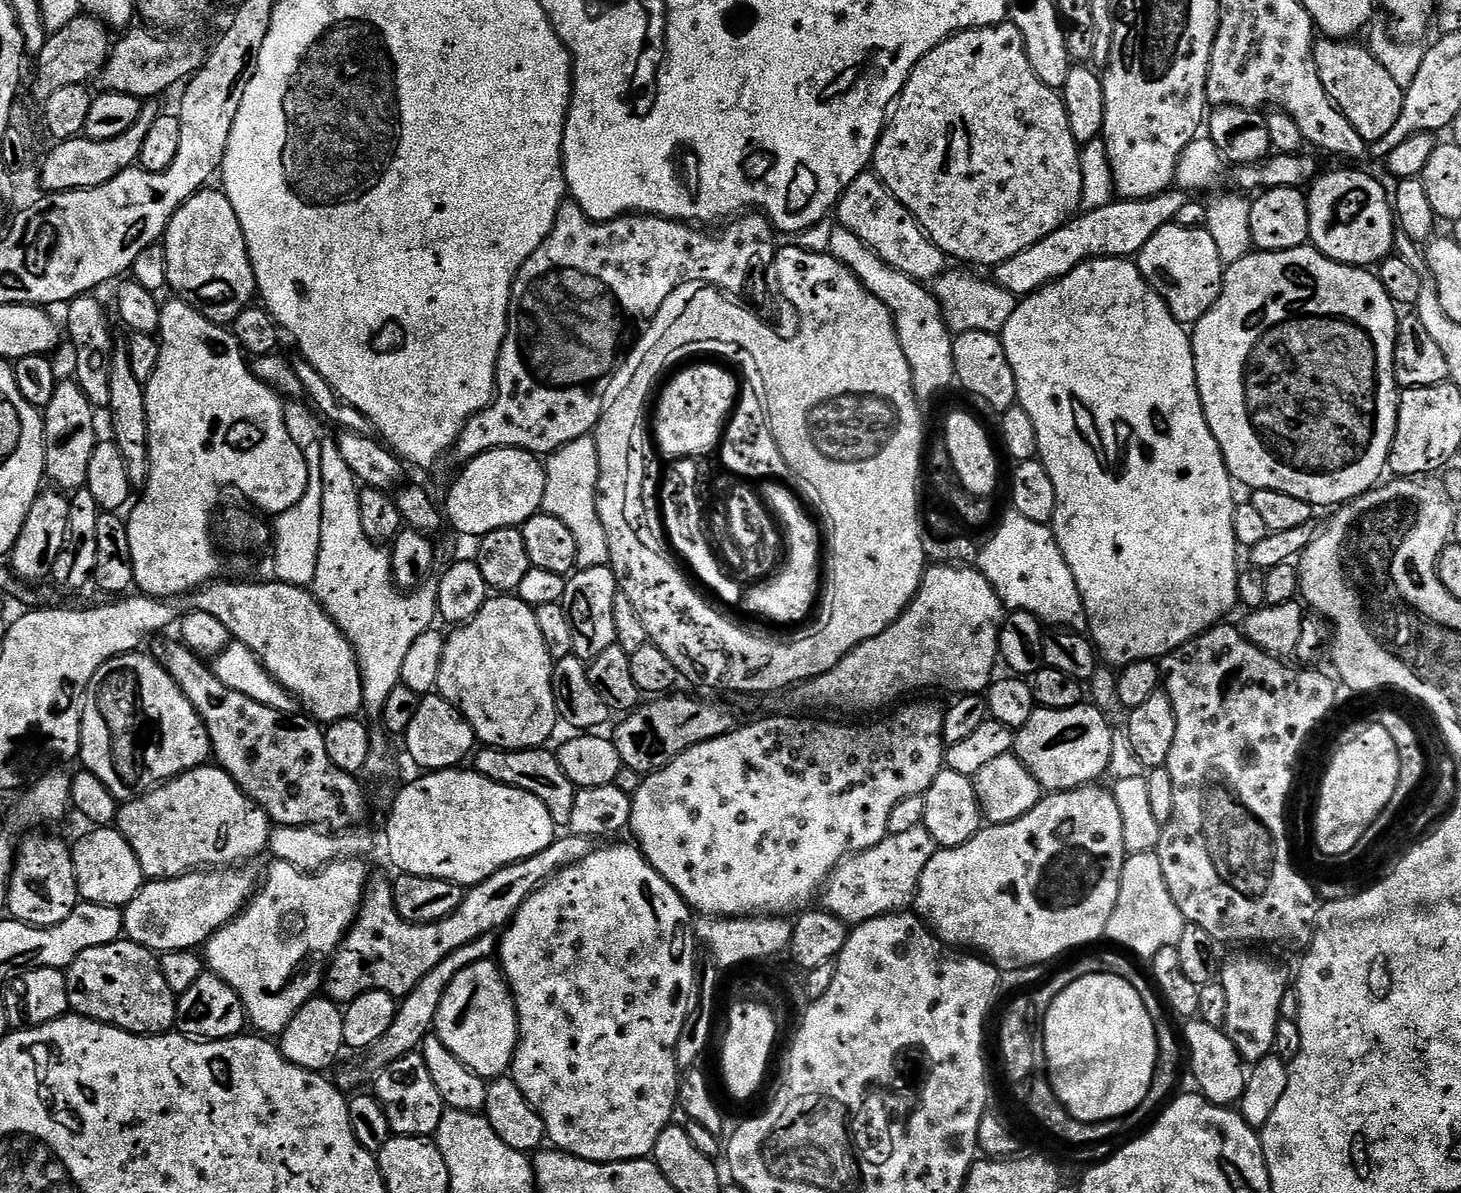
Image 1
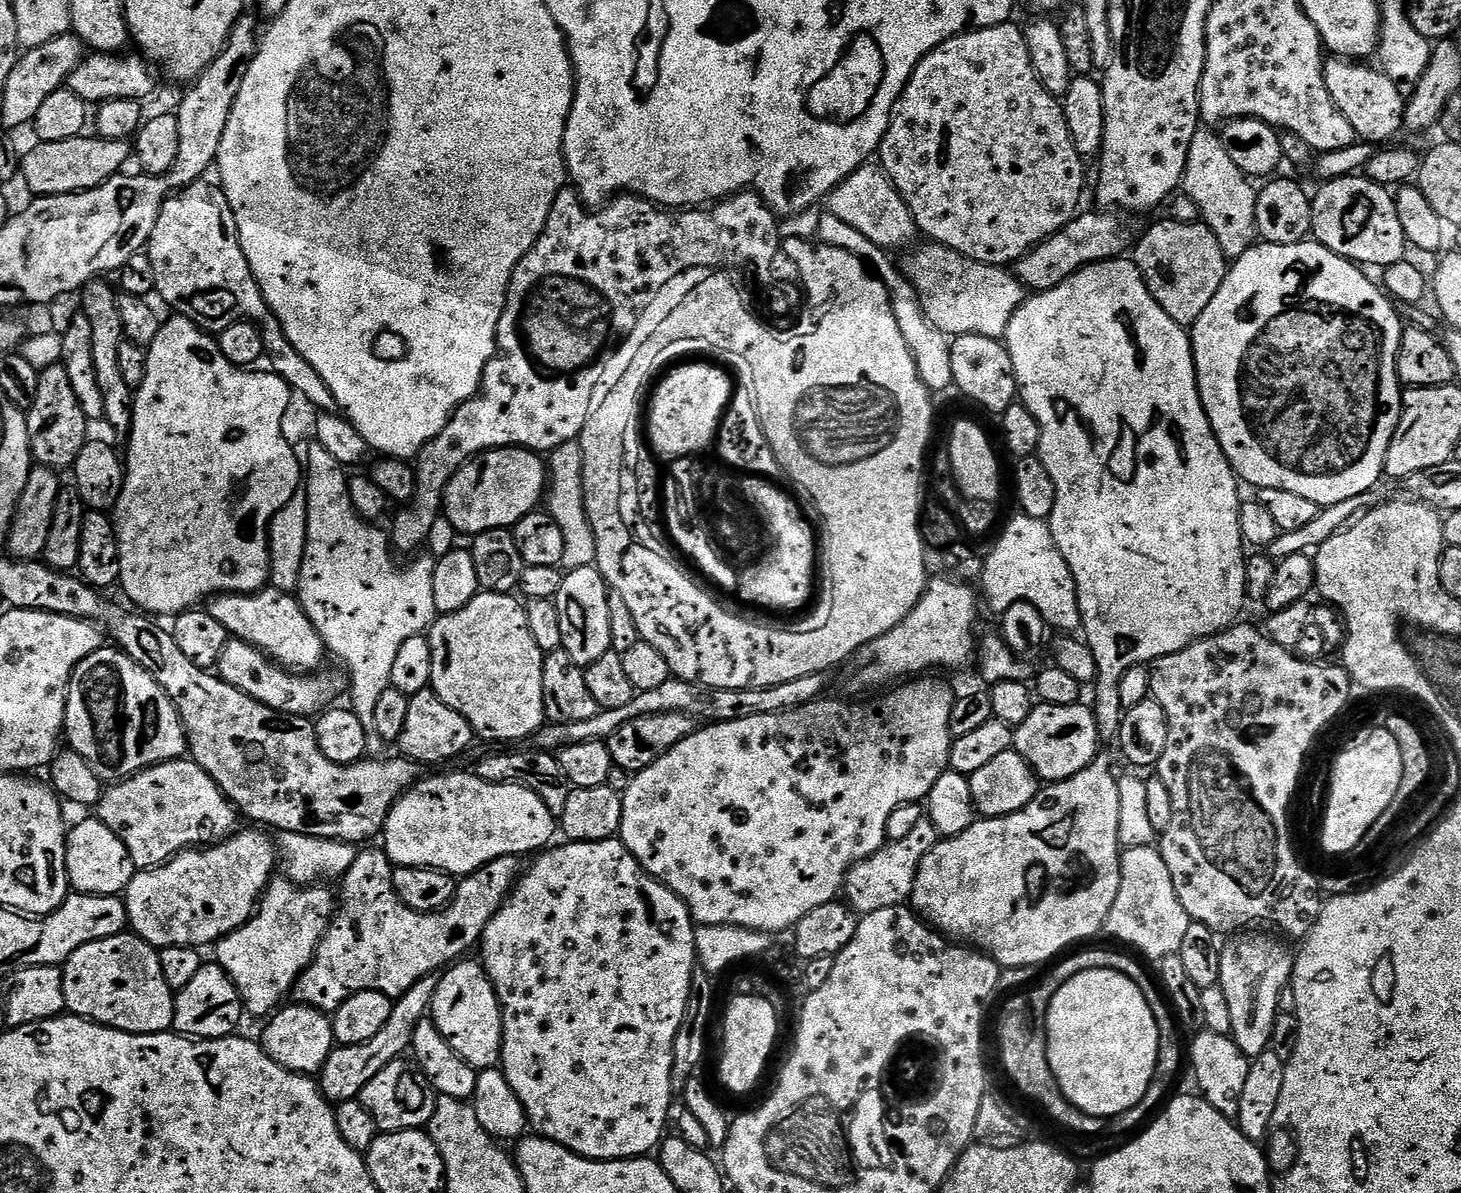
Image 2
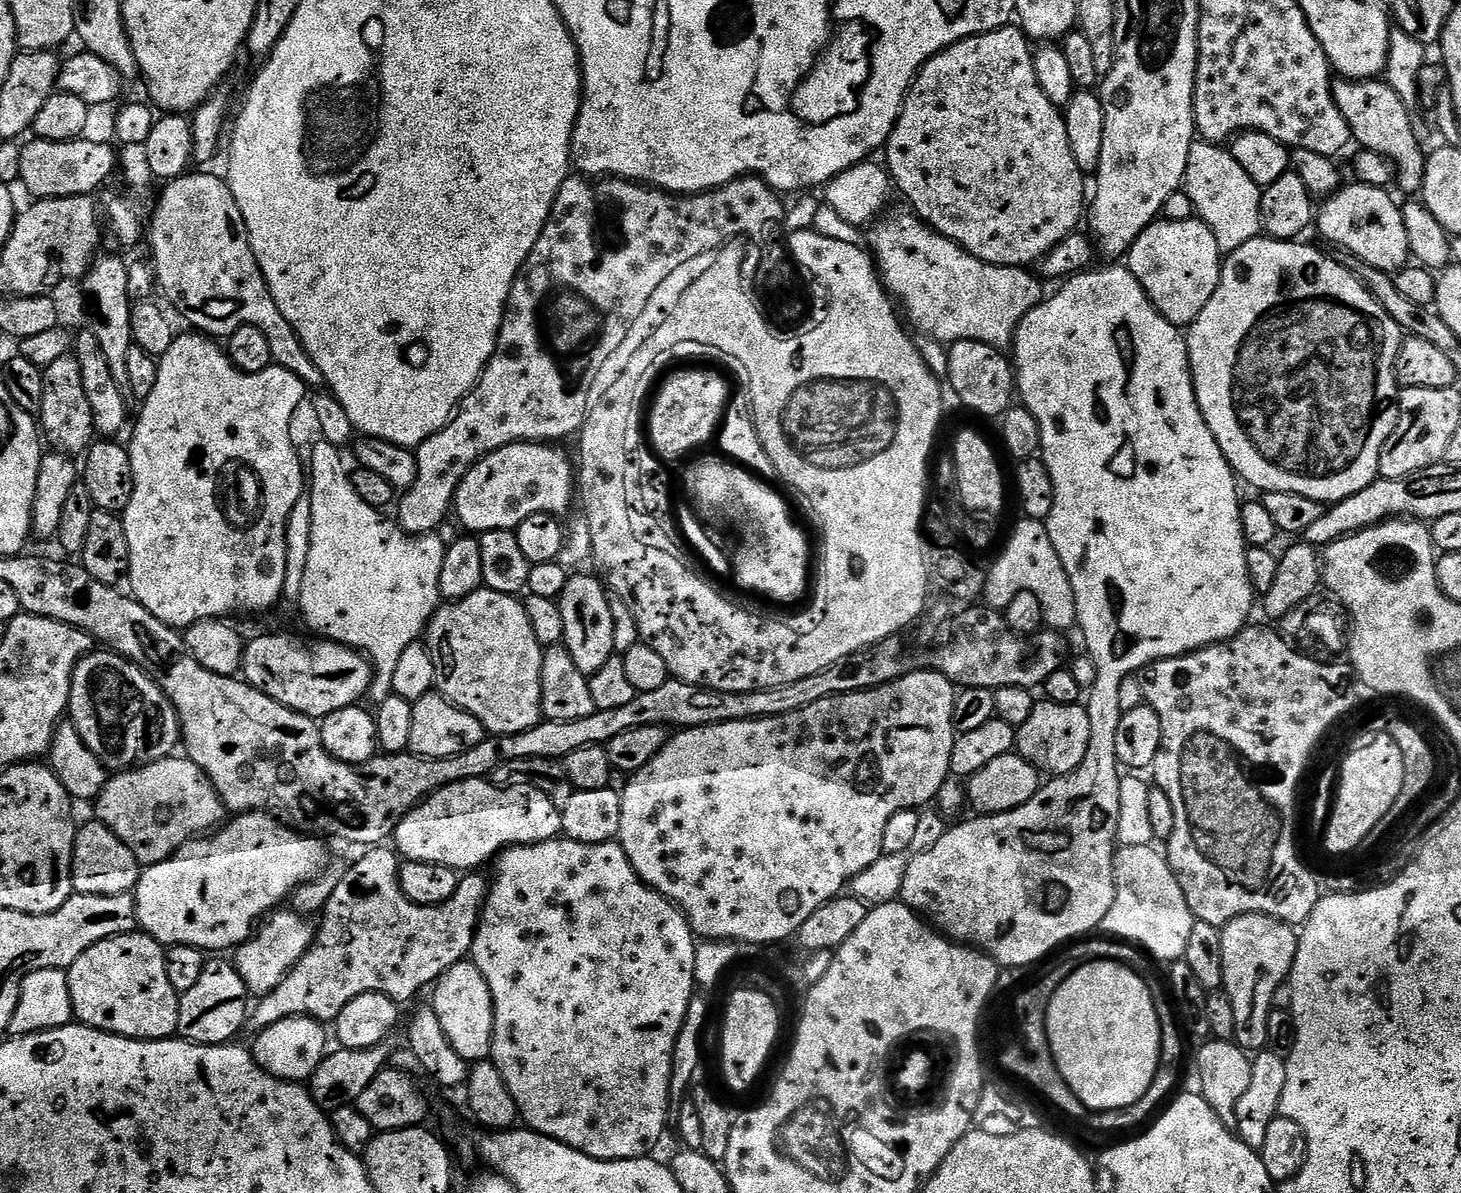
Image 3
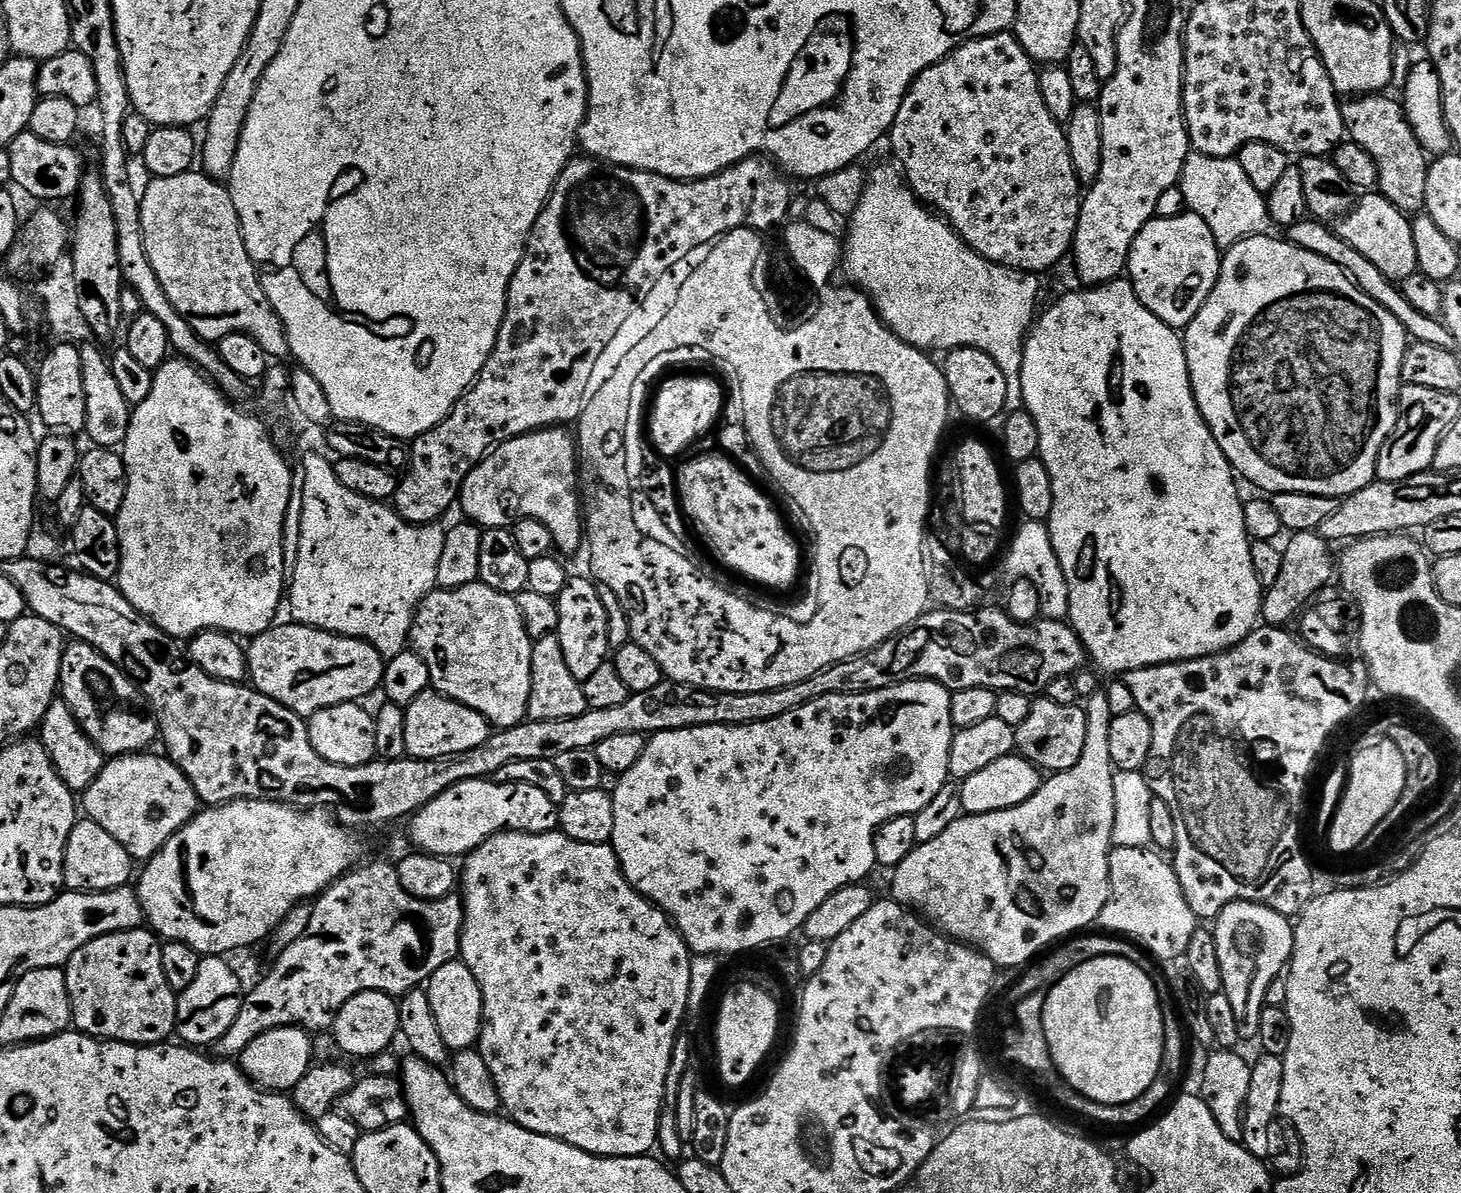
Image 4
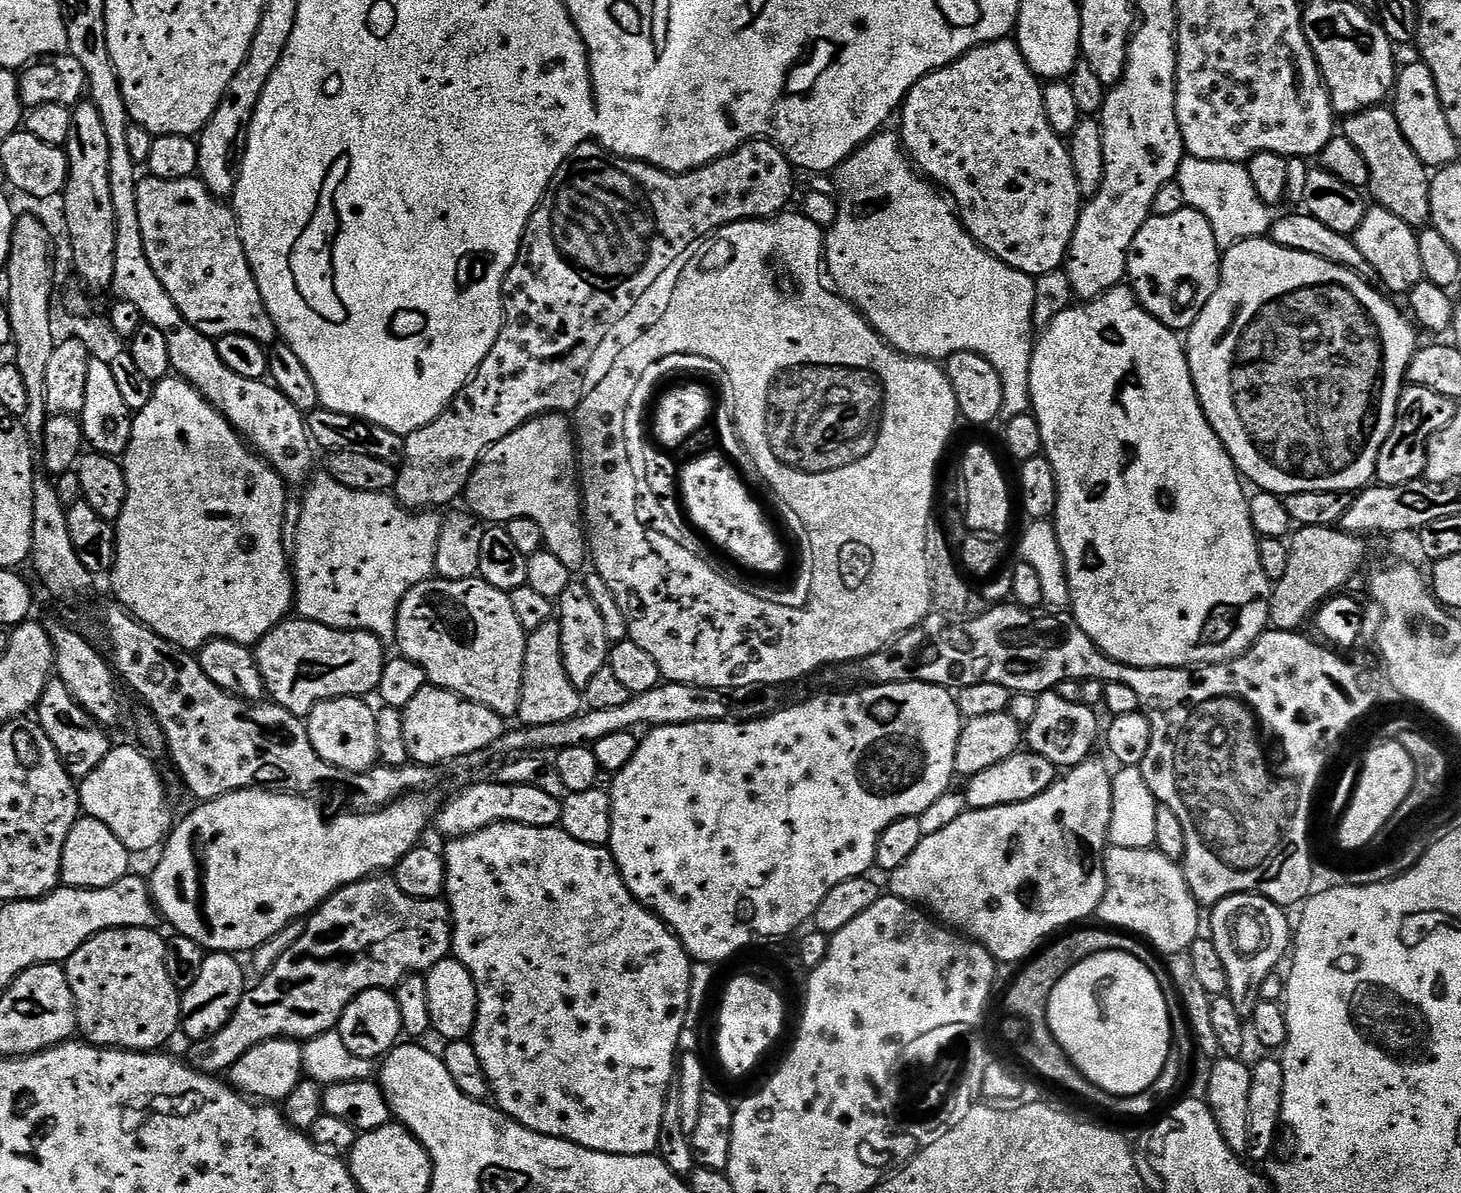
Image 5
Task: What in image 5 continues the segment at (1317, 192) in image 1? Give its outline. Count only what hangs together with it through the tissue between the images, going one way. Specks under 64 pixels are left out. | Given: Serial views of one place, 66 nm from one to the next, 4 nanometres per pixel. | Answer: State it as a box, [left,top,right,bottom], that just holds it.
[1354,206,1424,294]

